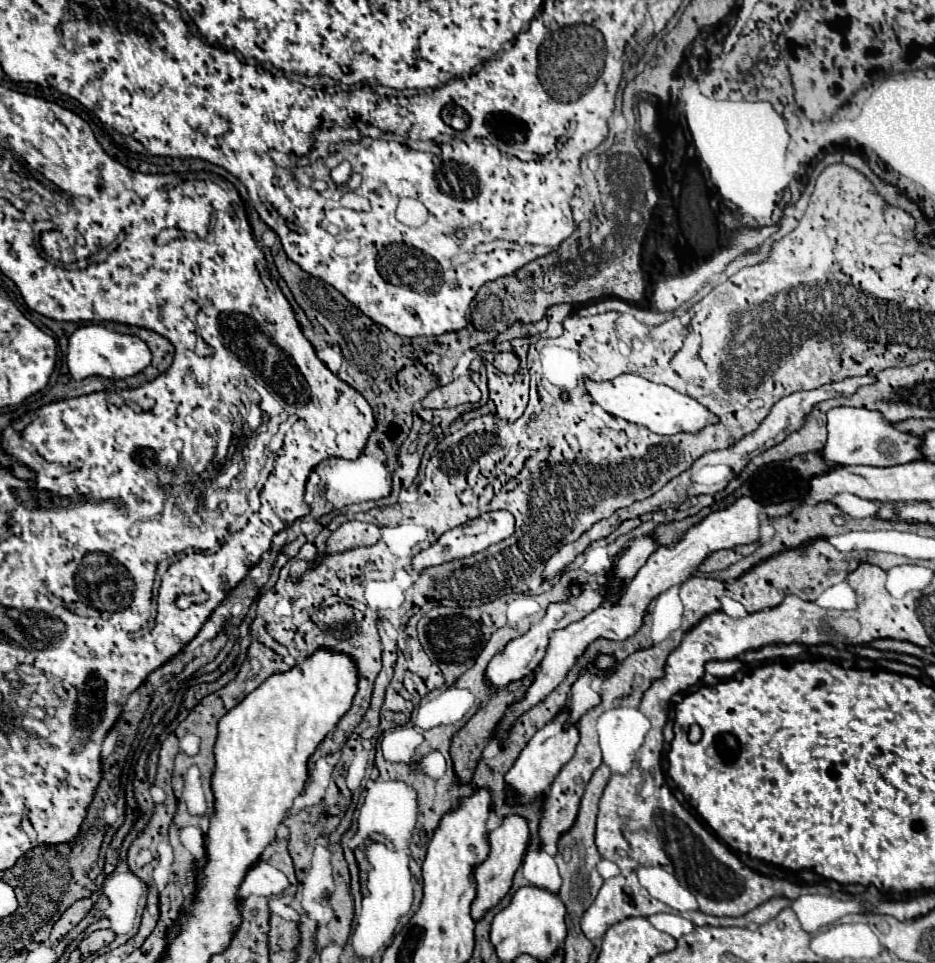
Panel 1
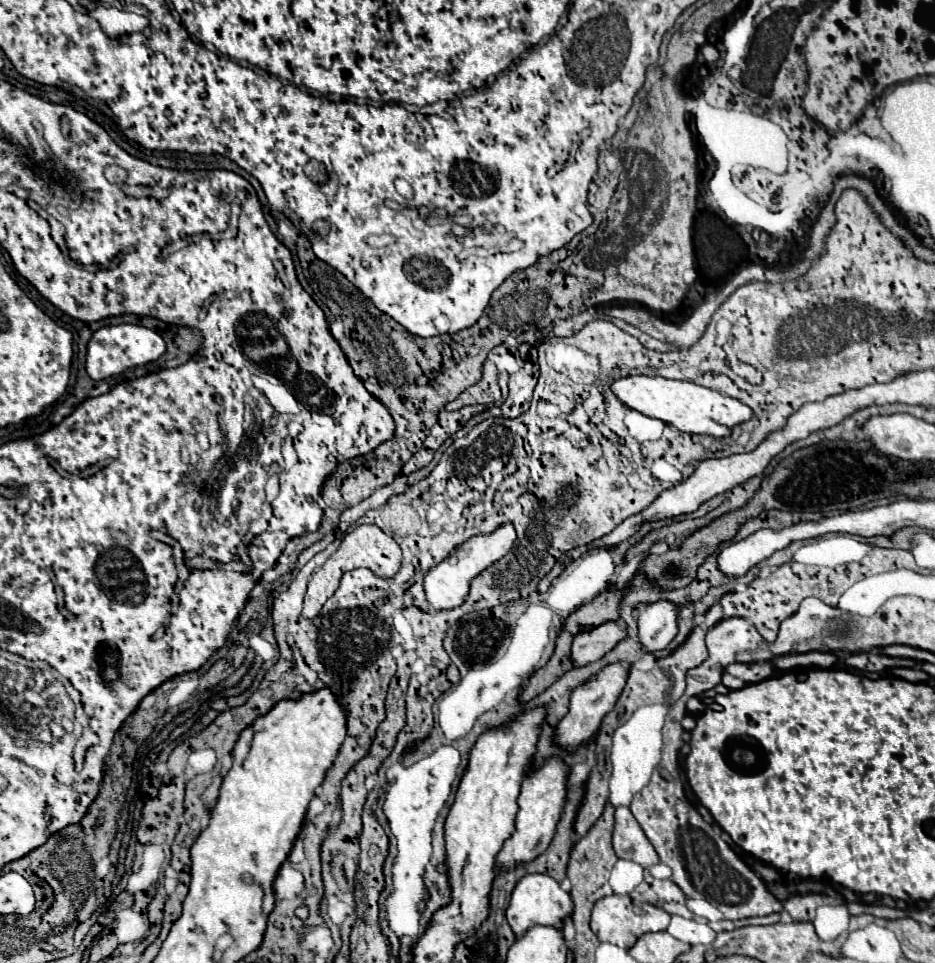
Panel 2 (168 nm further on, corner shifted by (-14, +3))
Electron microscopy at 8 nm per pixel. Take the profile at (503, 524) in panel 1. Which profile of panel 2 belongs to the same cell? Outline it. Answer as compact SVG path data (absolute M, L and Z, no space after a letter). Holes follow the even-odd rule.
M506 522L502 526L498 526L494 532L490 534L480 534L480 536L472 536L468 542L464 542L462 546L458 546L456 550L452 550L444 562L432 566L426 576L424 576L424 590L426 590L426 598L430 602L432 608L442 610L442 608L456 608L464 602L466 594L468 594L468 584L474 576L478 576L484 568L488 568L490 564L494 564L496 560L500 560L514 544L516 540L516 530L512 522Z

